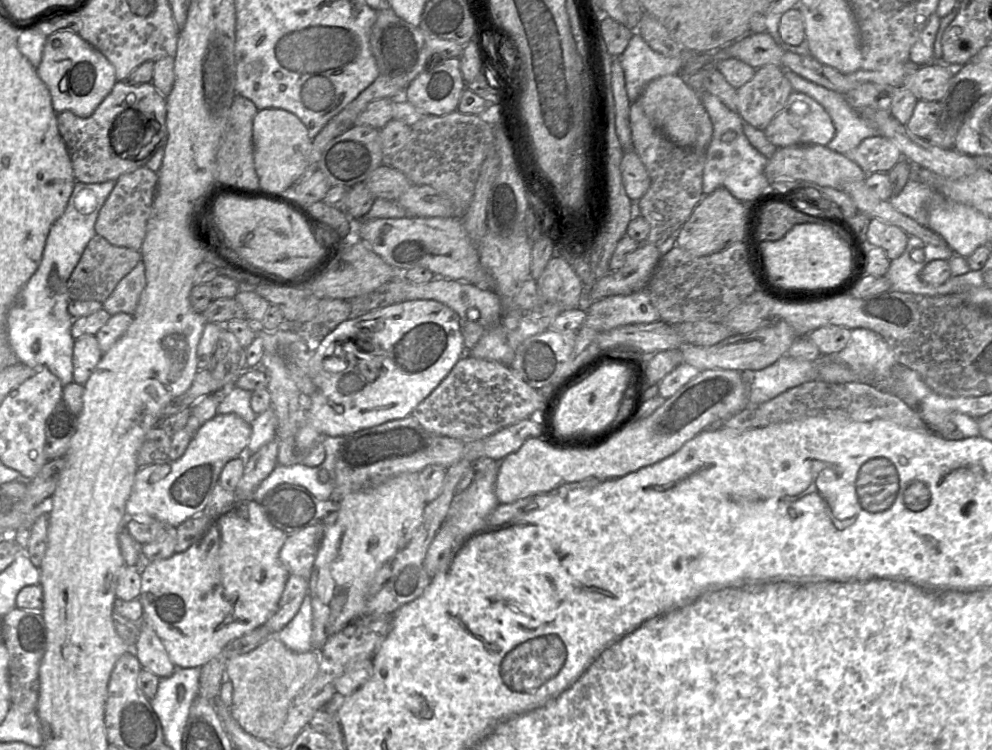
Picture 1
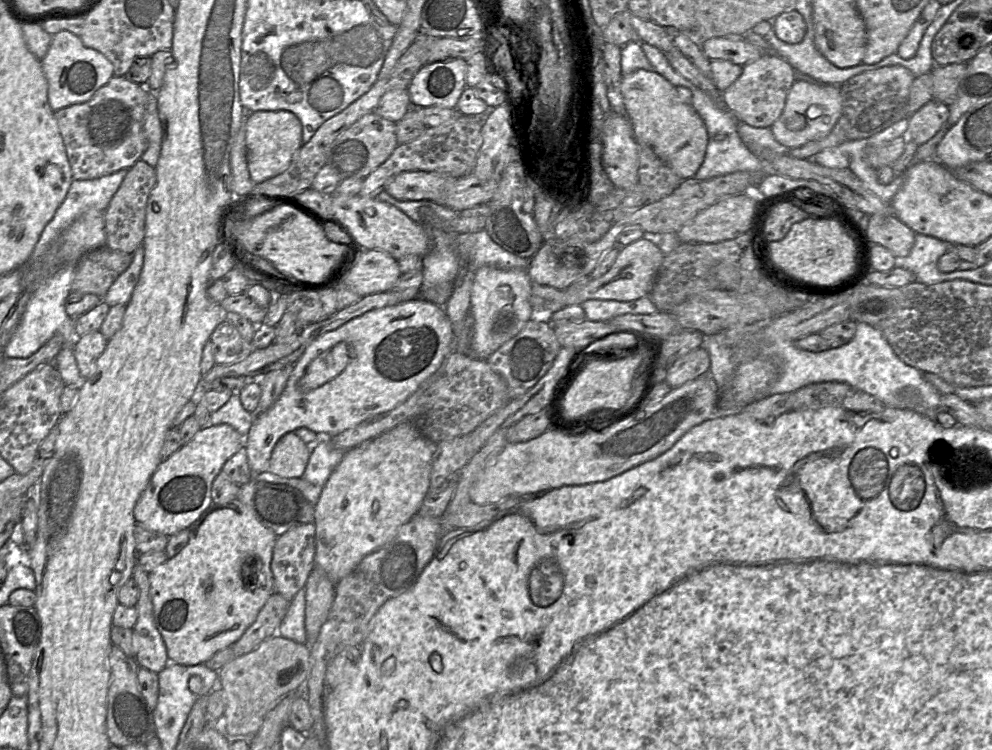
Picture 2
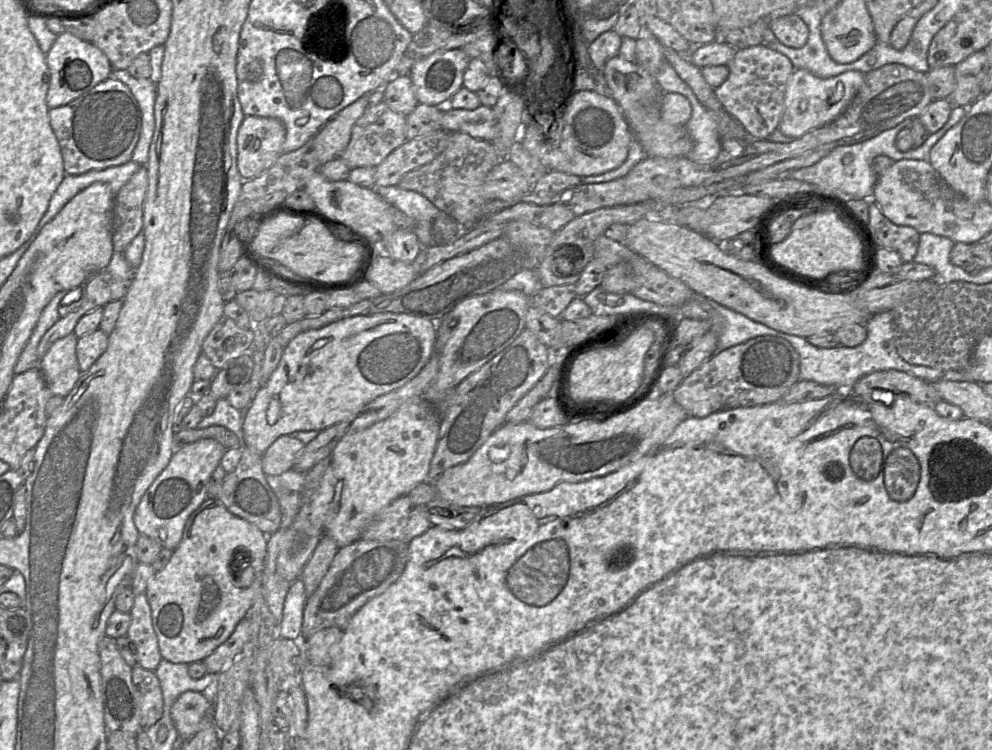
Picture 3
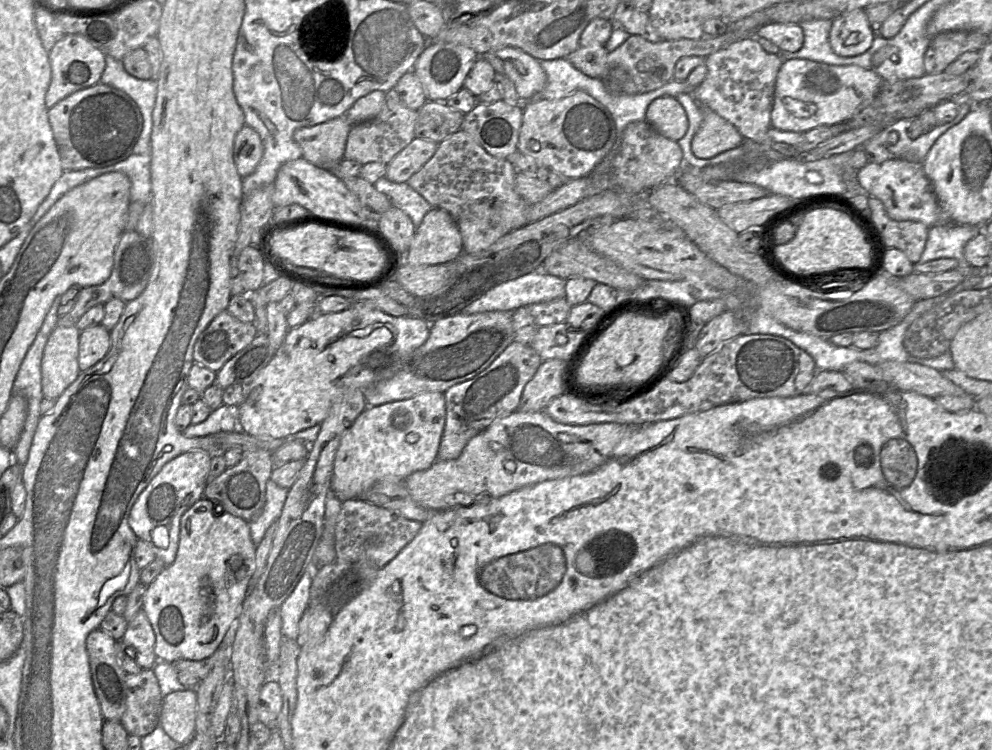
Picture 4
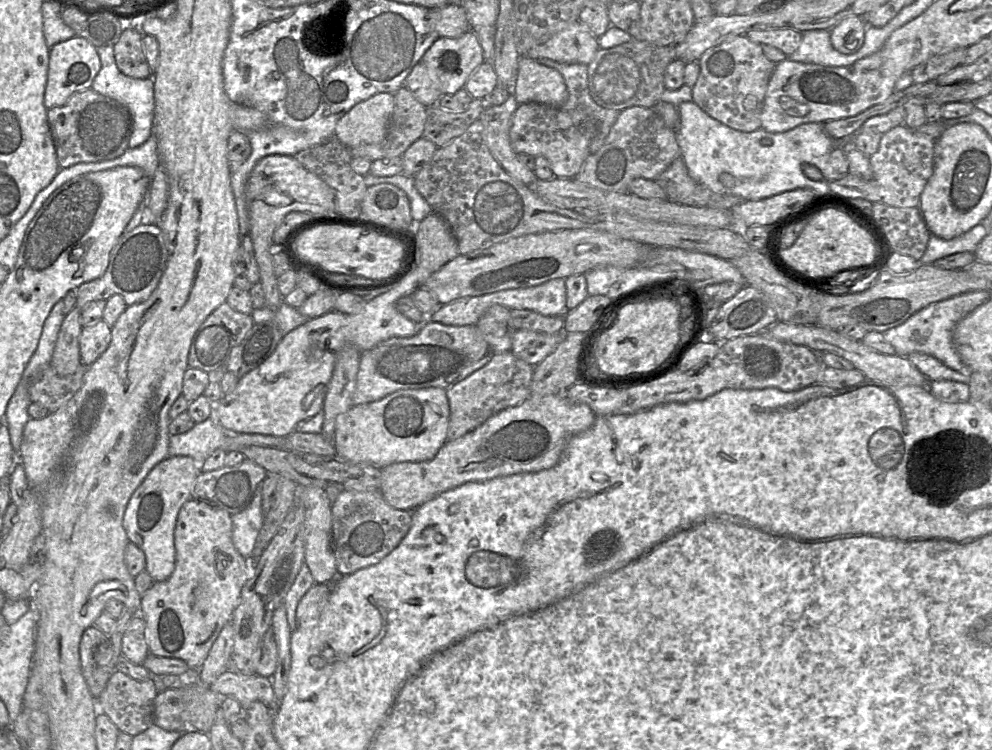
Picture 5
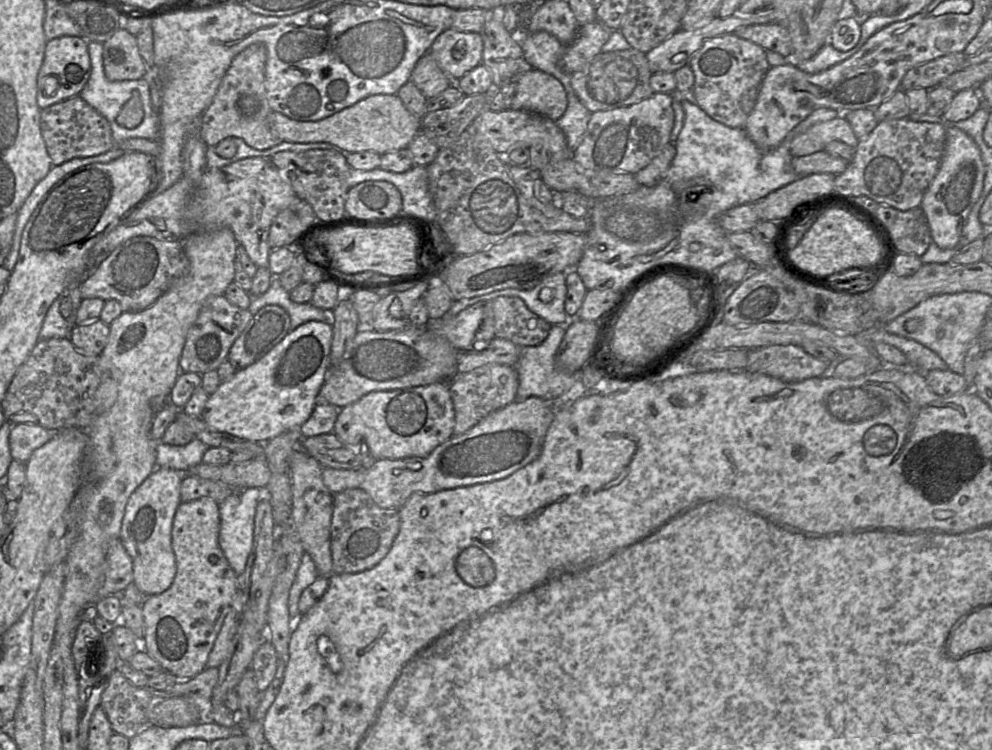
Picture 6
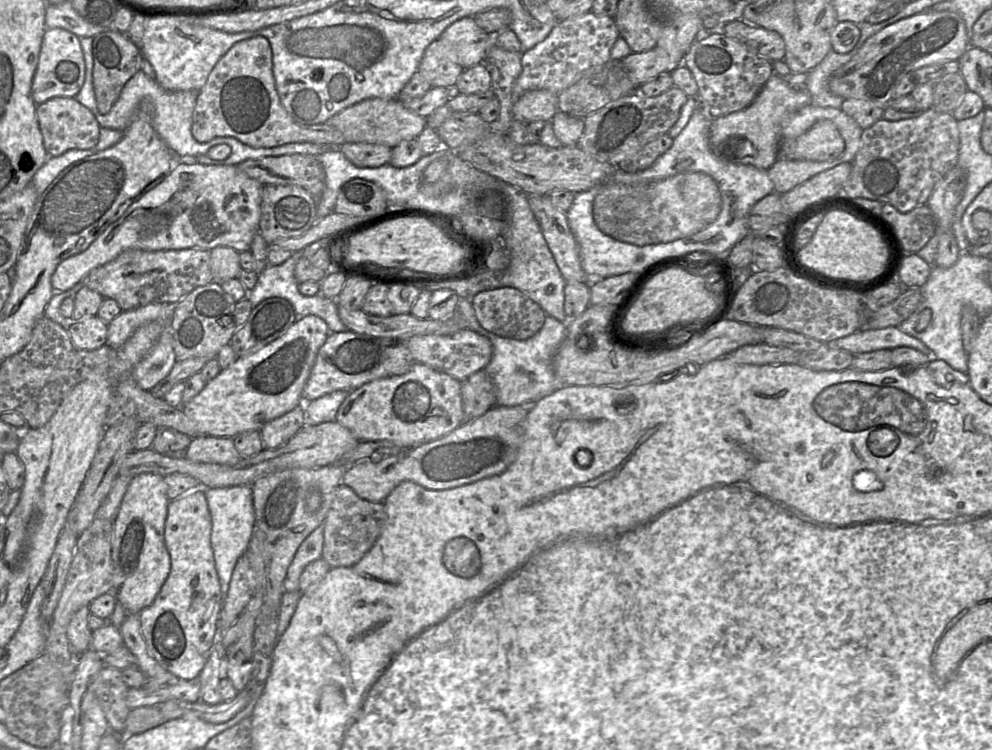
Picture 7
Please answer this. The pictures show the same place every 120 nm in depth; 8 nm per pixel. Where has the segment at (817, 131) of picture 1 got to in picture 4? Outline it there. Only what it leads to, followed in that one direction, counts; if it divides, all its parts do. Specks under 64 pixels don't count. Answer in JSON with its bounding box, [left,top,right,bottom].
[771,59,883,133]

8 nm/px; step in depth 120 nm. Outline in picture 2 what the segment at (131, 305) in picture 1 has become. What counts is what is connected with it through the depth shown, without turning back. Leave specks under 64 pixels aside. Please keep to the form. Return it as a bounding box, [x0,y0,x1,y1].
[103,244,144,307]

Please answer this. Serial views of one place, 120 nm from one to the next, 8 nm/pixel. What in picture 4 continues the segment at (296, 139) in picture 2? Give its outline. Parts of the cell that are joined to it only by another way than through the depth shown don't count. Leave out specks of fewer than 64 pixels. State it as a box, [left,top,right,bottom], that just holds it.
[233,124,263,178]

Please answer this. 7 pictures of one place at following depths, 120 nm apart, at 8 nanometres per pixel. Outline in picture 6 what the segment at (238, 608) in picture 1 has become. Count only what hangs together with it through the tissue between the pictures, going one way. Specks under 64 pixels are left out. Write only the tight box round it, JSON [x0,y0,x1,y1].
[141,497,239,680]

